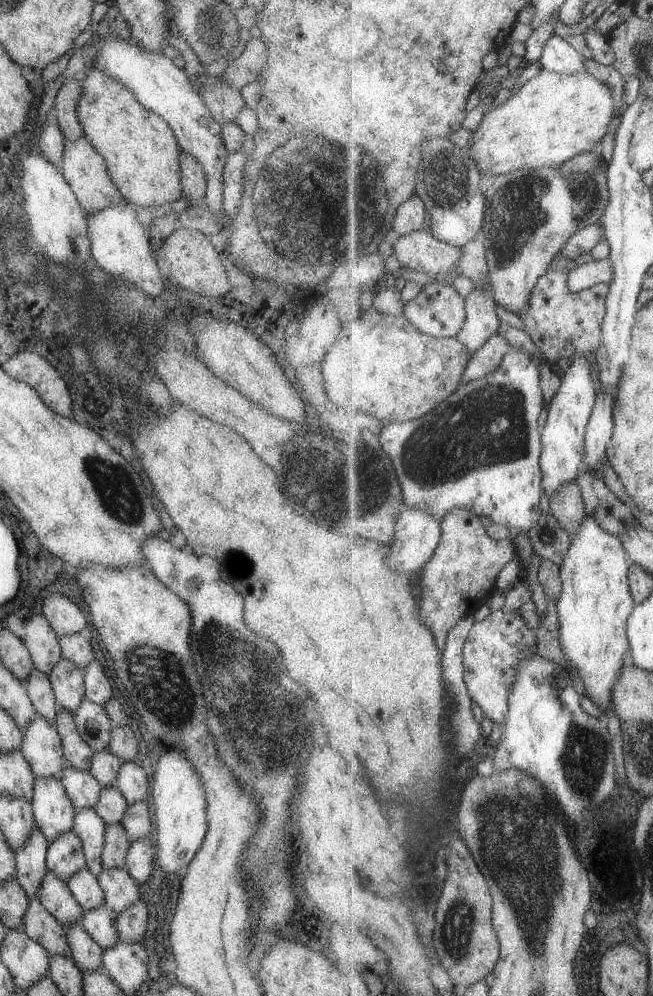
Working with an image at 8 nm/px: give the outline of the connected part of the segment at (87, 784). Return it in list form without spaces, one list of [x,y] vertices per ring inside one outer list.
[[[65,765],[61,772],[60,783],[67,798],[76,811],[93,809],[97,804],[102,786],[91,776],[89,771],[76,771]]]

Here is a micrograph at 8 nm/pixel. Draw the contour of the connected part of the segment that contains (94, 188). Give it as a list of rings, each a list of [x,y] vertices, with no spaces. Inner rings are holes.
[[[81,135],[77,140],[67,140],[63,144],[62,166],[60,172],[67,186],[73,191],[79,206],[86,214],[93,214],[95,210],[101,210],[103,206],[111,206],[111,202],[123,202],[124,198],[113,186],[106,171],[104,158],[101,158],[93,146],[87,142],[87,138]]]

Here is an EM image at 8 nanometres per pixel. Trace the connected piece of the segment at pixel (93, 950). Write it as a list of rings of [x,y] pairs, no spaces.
[[[79,922],[65,926],[65,934],[71,951],[70,957],[81,973],[102,969],[102,948],[88,937]]]

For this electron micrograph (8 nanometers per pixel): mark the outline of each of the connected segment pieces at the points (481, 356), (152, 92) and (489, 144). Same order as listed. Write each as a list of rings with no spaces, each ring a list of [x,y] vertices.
[[[495,334],[485,346],[471,356],[470,364],[462,376],[462,383],[470,383],[493,372],[510,352],[510,348],[509,340],[503,334]]]
[[[105,36],[93,44],[93,68],[113,78],[123,88],[127,88],[143,108],[159,115],[169,125],[175,136],[178,149],[195,156],[205,174],[206,189],[203,203],[209,206],[213,214],[222,212],[221,172],[227,150],[223,144],[220,126],[211,118],[200,93],[193,92],[190,80],[185,72],[176,68],[172,60],[162,53],[145,52],[141,46],[133,42]]]
[[[543,68],[506,102],[493,108],[488,107],[490,111],[487,109],[470,144],[472,159],[480,173],[497,177],[521,168],[555,168],[579,154],[594,151],[602,137],[609,132],[609,124],[617,114],[613,102],[613,87],[600,79],[603,78],[595,78],[588,72],[564,74]]]

